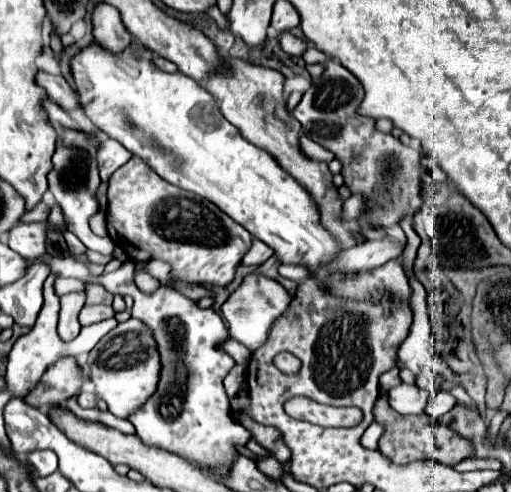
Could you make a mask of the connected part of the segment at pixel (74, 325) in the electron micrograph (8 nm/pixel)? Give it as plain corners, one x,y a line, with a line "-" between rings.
61,302
61,314
59,314
59,338
63,342
71,342
77,338
81,324
77,320
79,310
85,302

